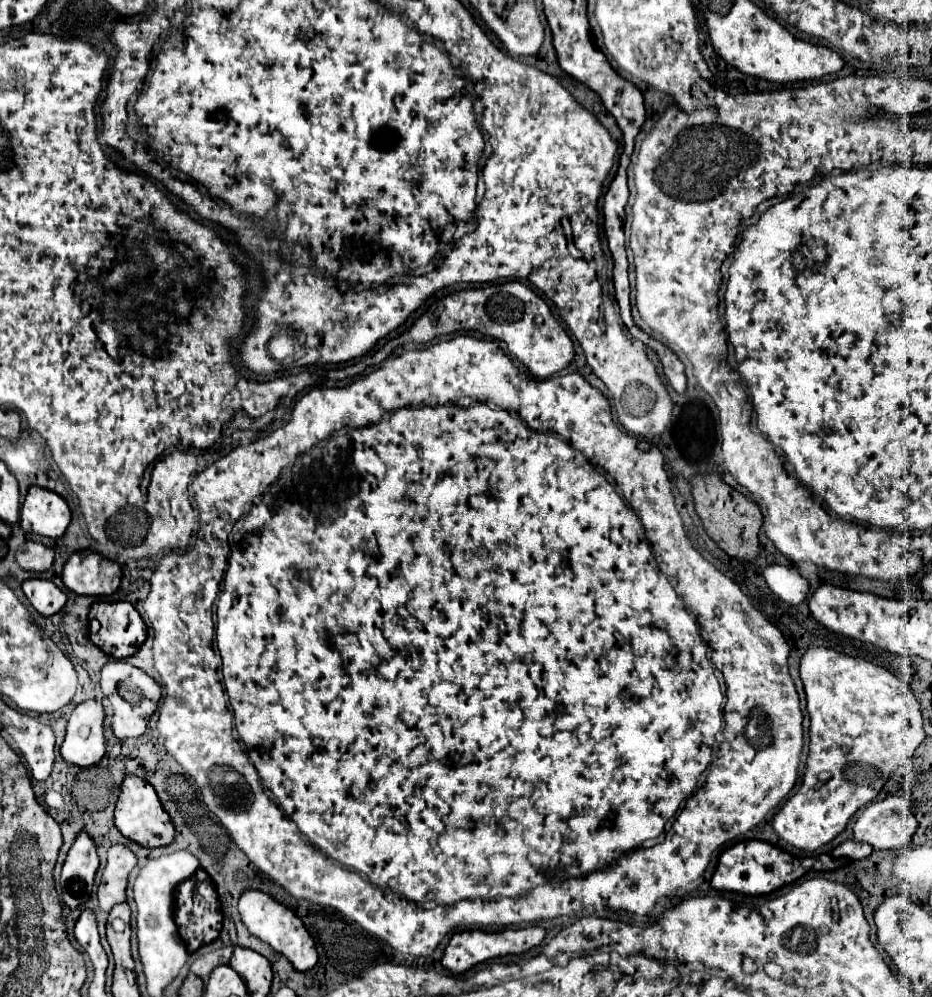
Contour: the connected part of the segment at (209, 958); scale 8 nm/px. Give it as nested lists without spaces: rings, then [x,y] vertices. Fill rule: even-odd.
[[[221,947],[221,949],[217,949],[217,951],[205,953],[205,955],[201,955],[199,959],[193,961],[191,971],[193,971],[195,975],[199,975],[203,981],[207,981],[209,973],[211,973],[215,967],[219,967],[219,965],[227,965],[229,959],[231,959],[231,955],[233,955],[233,947]]]

